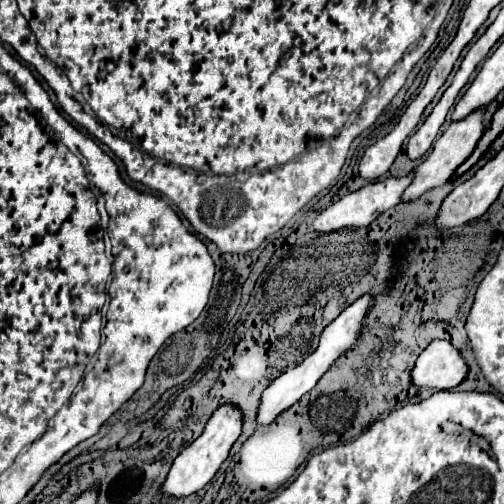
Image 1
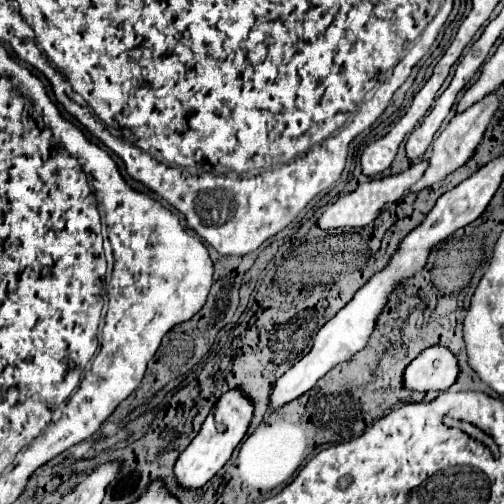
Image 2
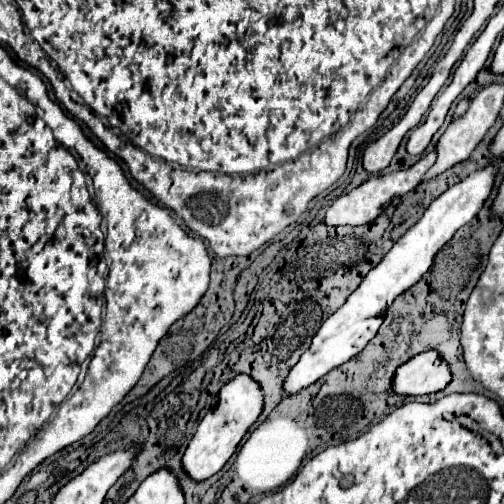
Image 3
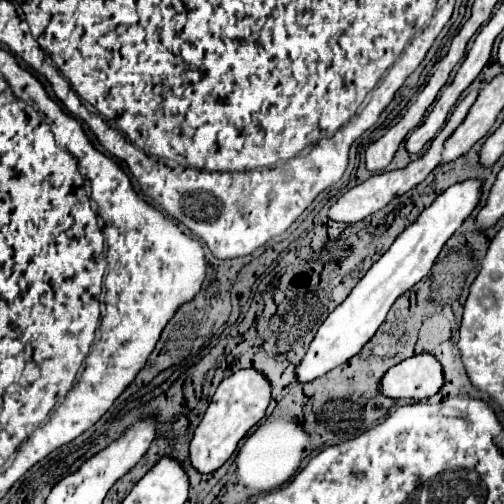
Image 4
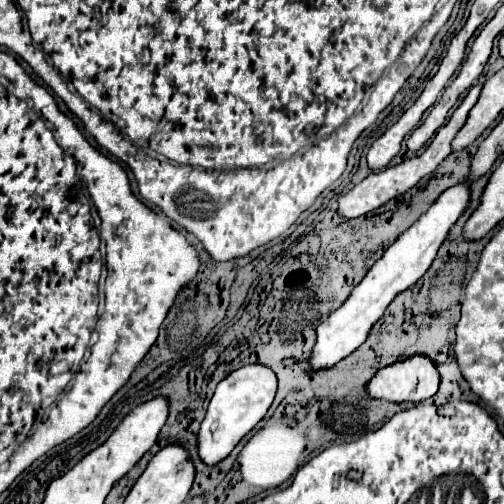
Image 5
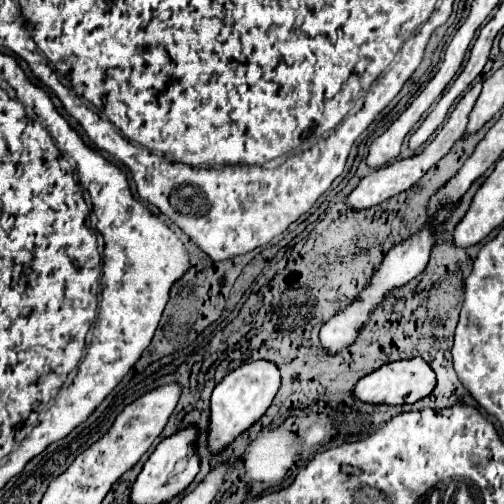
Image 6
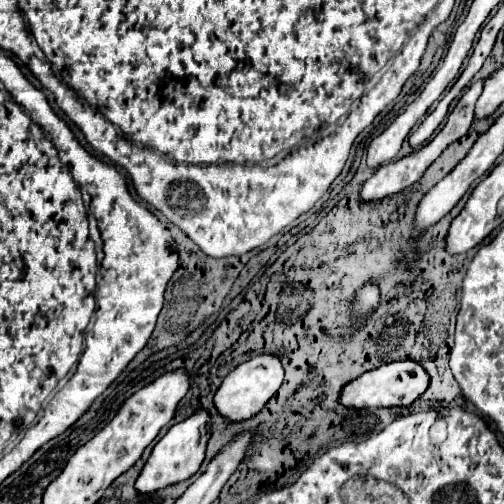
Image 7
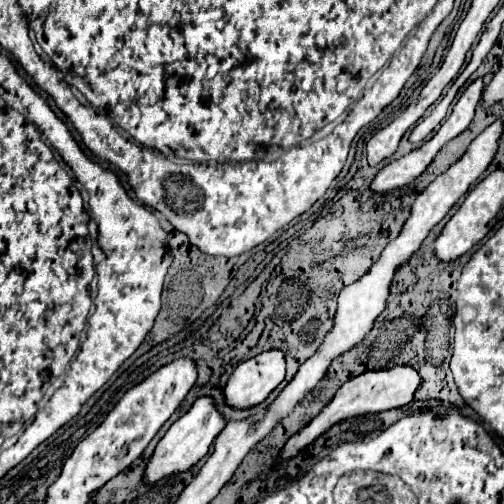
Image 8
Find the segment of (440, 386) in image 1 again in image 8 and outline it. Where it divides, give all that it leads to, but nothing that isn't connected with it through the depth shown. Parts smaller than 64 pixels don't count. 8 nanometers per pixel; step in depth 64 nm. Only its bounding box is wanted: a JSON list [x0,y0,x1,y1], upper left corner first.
[280,364,422,460]

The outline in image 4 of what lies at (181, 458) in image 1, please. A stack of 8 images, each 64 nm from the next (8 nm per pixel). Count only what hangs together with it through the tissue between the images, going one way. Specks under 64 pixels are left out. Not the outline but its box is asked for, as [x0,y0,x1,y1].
[190,368,270,474]

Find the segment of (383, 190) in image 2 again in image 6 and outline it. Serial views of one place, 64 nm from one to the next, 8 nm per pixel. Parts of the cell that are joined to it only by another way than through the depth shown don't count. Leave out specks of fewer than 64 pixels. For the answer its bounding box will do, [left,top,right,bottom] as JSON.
[346,82,482,210]

